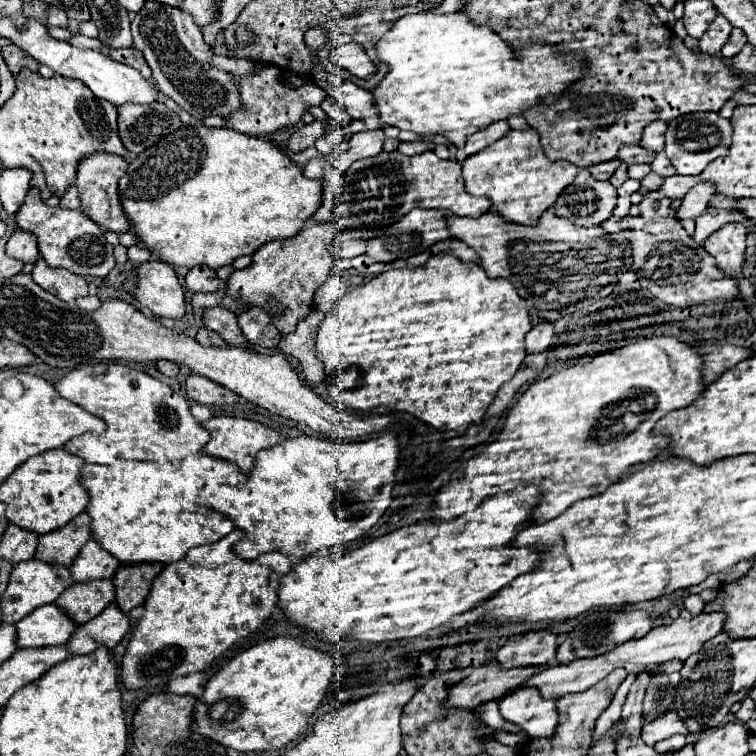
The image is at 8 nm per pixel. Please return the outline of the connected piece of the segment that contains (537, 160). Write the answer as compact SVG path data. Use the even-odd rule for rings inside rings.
M536 129L510 131L506 137L488 145L486 149L470 155L462 161L462 173L466 181L466 193L474 197L488 197L492 211L510 223L538 225L544 211L552 209L560 193L574 181L578 167L558 161L552 163L540 145Z

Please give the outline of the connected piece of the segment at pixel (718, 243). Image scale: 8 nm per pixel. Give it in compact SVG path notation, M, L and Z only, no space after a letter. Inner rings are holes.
M728 223L704 241L704 249L712 257L718 257L718 267L722 271L730 273L732 277L738 277L742 273L742 263L744 263L746 235L748 235L746 225Z

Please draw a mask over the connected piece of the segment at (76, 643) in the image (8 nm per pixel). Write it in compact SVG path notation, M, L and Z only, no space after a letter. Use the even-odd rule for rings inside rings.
M112 603L98 617L90 619L86 625L76 627L66 643L66 649L70 651L70 655L86 655L98 649L100 645L112 649L122 641L128 629L128 617Z

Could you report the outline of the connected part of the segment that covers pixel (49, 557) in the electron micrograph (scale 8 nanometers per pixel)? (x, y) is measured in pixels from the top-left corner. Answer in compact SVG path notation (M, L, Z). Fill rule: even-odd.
M80 513L68 525L40 535L34 559L68 567L90 537L90 517L86 513Z

